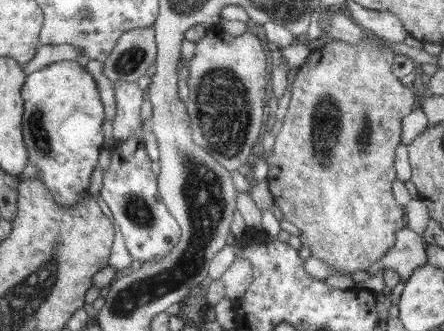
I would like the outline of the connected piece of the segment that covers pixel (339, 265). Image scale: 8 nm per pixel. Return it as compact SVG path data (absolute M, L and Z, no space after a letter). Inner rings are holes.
M366 36L356 45L336 40L336 42L326 43L320 48L312 49L308 59L298 69L296 78L294 78L290 105L286 117L282 121L282 129L275 136L274 148L270 155L263 155L263 159L268 163L268 175L265 179L268 182L268 189L272 193L273 203L278 205L286 221L298 227L302 246L312 252L312 257L331 265L333 269L338 270L339 274L366 271L374 263L376 264L376 261L384 258L384 254L394 247L396 232L404 228L404 209L396 202L392 193L392 183L396 179L395 151L402 140L402 121L417 106L417 102L414 96L415 86L404 86L400 82L400 78L392 74L394 56L395 53L389 47L378 44L376 40L366 38Z

